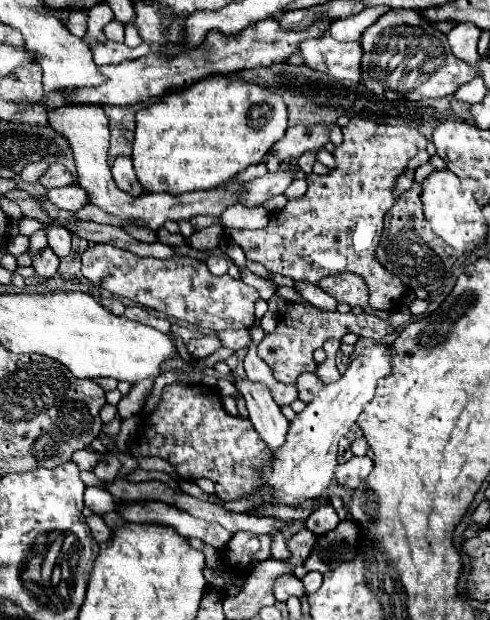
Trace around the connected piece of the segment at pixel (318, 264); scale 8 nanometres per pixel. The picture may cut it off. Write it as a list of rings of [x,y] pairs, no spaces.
[[[365,119],[349,121],[341,131],[345,141],[333,151],[335,169],[331,173],[311,173],[307,177],[307,193],[287,201],[281,211],[271,215],[267,227],[259,231],[231,229],[231,239],[239,243],[247,259],[293,281],[317,285],[333,273],[361,275],[369,289],[369,305],[379,311],[391,311],[403,305],[405,285],[375,263],[373,253],[379,239],[373,237],[373,231],[383,231],[383,217],[395,203],[395,181],[405,171],[407,161],[425,149],[427,139],[409,125],[393,127]]]

